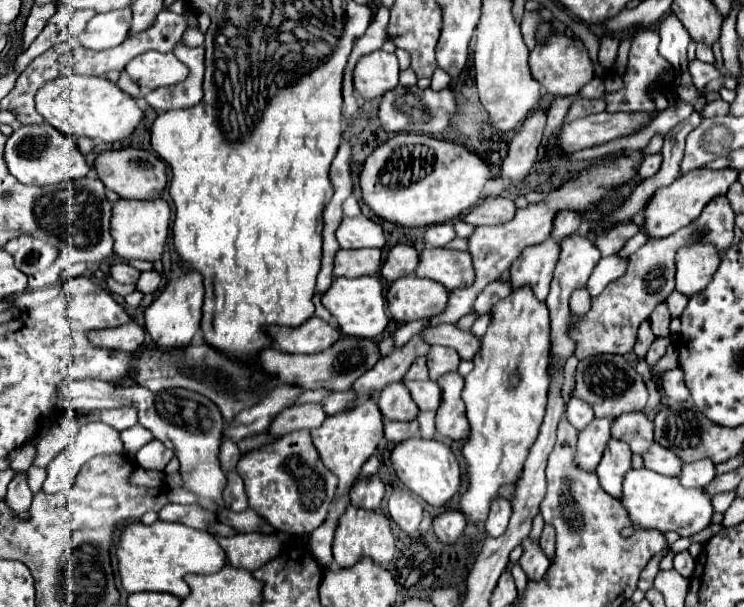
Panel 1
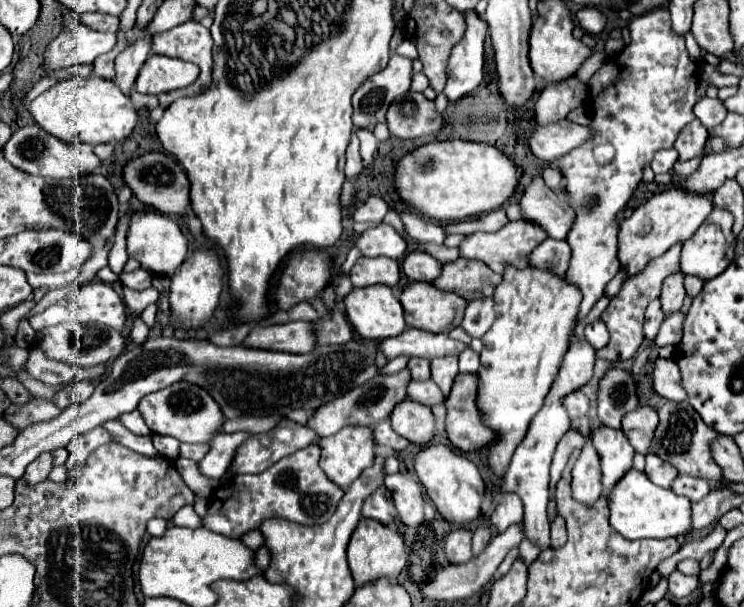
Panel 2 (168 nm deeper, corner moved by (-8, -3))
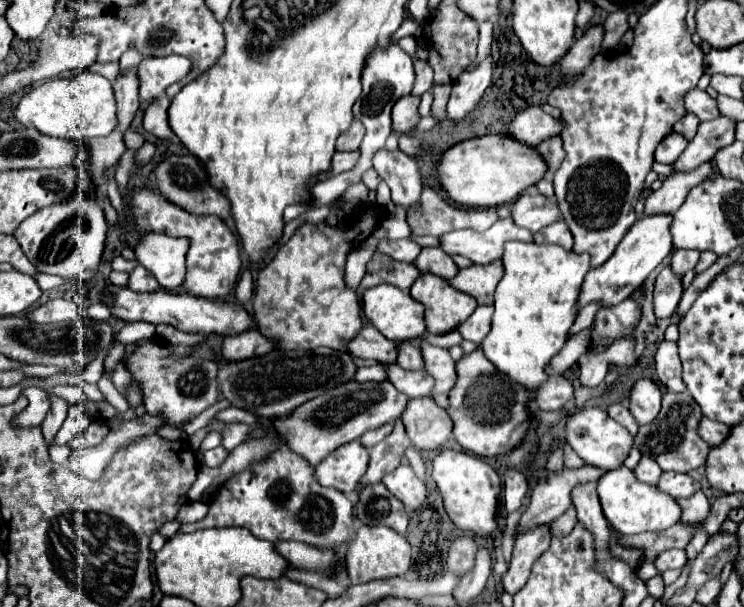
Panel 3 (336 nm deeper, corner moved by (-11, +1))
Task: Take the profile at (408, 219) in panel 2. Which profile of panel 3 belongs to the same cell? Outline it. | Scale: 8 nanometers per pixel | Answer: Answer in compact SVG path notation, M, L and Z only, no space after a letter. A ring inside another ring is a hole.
M381 148L375 152L373 168L389 184L395 204L403 206L405 210L417 206L421 196L421 172L413 158L401 150Z

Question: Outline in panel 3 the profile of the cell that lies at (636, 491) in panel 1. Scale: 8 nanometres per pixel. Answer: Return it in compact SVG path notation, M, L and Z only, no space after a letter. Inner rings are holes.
M625 466L615 468L611 472L605 472L597 482L597 494L601 500L603 516L607 518L611 528L621 532L621 534L659 532L659 530L665 530L673 524L677 524L681 518L681 508L677 506L677 502L671 496L659 492L651 484L639 482L635 478L635 474Z

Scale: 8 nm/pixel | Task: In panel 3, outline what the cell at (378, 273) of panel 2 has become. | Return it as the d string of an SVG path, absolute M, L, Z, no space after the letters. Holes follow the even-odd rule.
M375 252L367 264L367 272L365 272L359 288L367 290L367 288L373 288L379 284L393 284L407 292L419 276L421 276L421 272L415 264L395 262L387 254Z

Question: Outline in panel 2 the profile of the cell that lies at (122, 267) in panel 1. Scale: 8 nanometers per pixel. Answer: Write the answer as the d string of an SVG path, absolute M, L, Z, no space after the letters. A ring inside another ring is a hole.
M136 270L132 274L124 272L124 274L120 274L120 280L122 280L122 284L126 284L132 290L146 290L150 286L150 274L144 270Z

